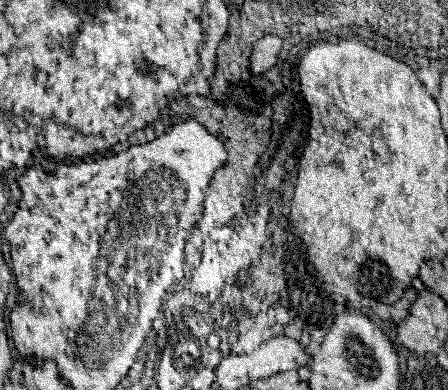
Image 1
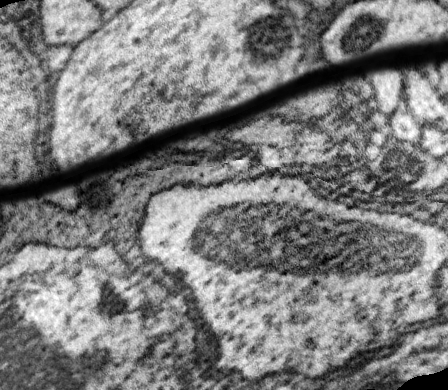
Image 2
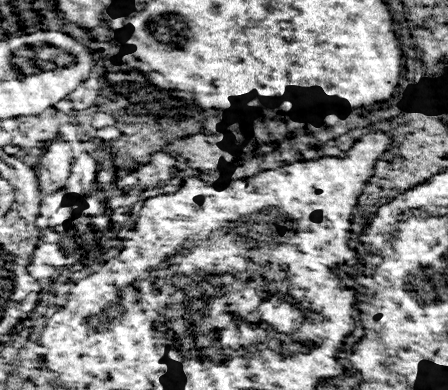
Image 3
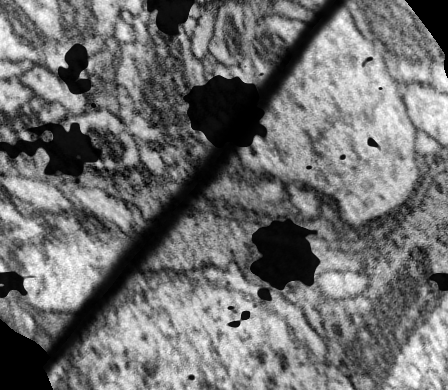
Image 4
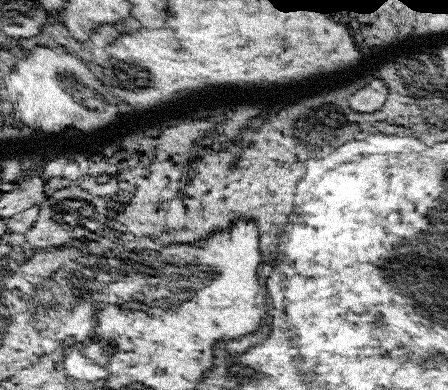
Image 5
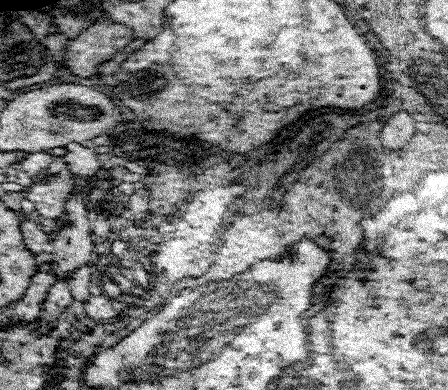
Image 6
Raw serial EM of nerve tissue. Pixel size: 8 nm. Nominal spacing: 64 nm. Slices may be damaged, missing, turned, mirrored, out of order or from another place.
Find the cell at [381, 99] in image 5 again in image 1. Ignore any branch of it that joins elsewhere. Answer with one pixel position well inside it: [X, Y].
[263, 54]

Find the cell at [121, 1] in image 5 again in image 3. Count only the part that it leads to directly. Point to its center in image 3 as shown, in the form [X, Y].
[83, 5]

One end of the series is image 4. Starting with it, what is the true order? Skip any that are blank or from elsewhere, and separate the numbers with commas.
4, 5, 6, 1, 2, 3

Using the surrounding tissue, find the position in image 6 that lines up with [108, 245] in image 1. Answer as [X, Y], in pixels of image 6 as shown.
[209, 351]

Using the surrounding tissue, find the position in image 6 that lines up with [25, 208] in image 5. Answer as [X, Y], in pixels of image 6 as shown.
[78, 279]

